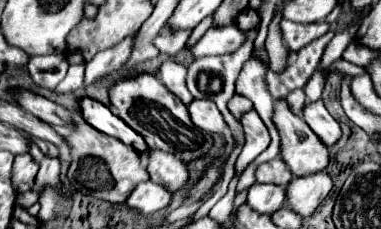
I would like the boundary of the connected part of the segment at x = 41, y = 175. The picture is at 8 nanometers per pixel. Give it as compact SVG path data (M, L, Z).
M28 136L28 140L30 140L30 150L28 150L28 154L40 164L34 190L40 190L40 188L46 186L46 184L58 186L58 184L60 184L60 160L42 154L42 150L34 144L34 140L32 140L30 136Z

